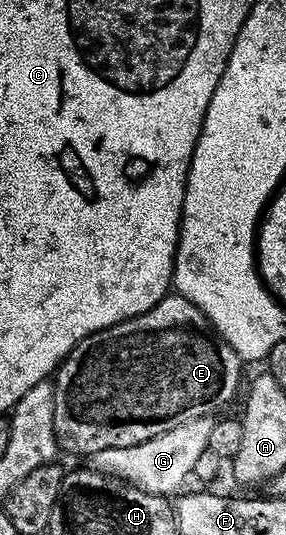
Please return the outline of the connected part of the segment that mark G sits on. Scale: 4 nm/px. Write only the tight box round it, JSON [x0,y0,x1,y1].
[89,416,215,497]

